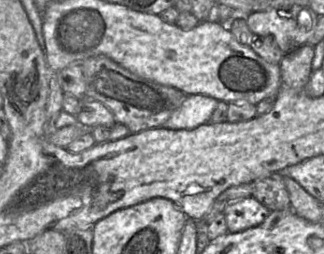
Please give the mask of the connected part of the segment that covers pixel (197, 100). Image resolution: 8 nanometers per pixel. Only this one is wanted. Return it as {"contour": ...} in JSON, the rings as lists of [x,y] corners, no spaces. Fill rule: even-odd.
{"contour":[[[200,94],[188,95],[182,105],[163,124],[171,130],[193,129],[209,122],[218,100]]]}

